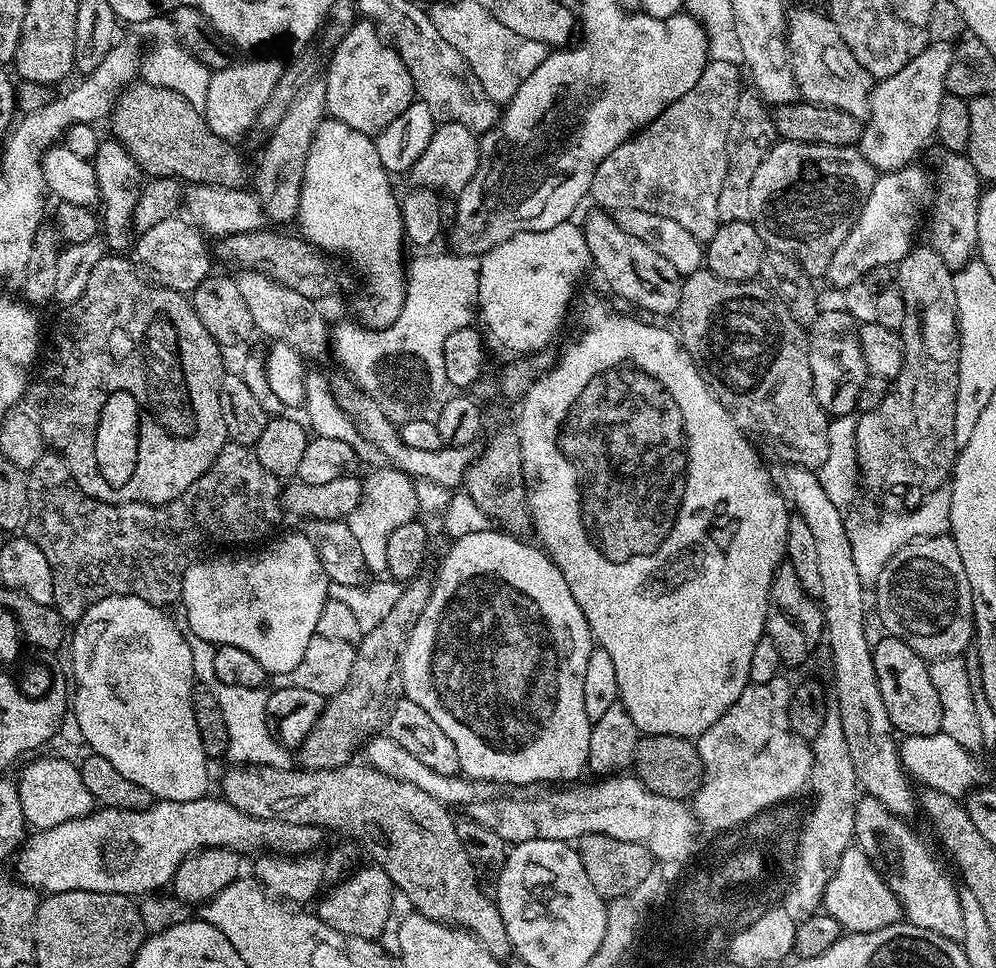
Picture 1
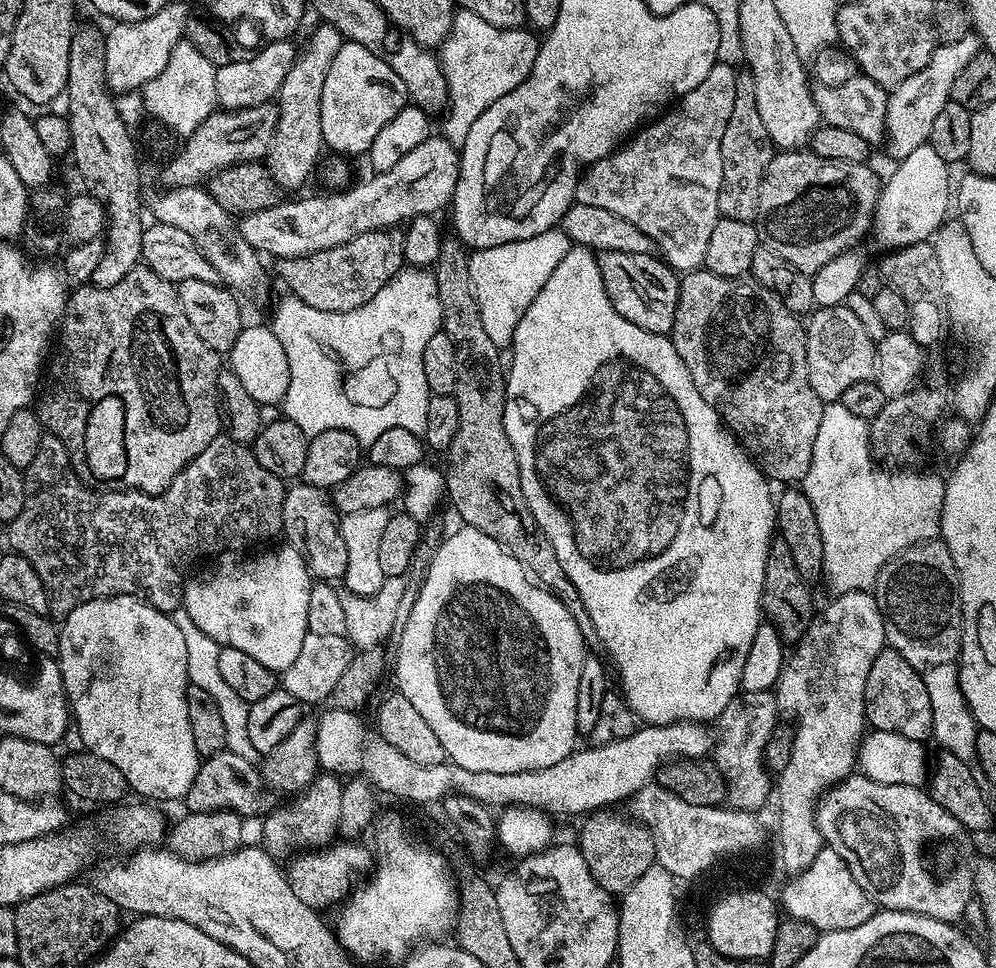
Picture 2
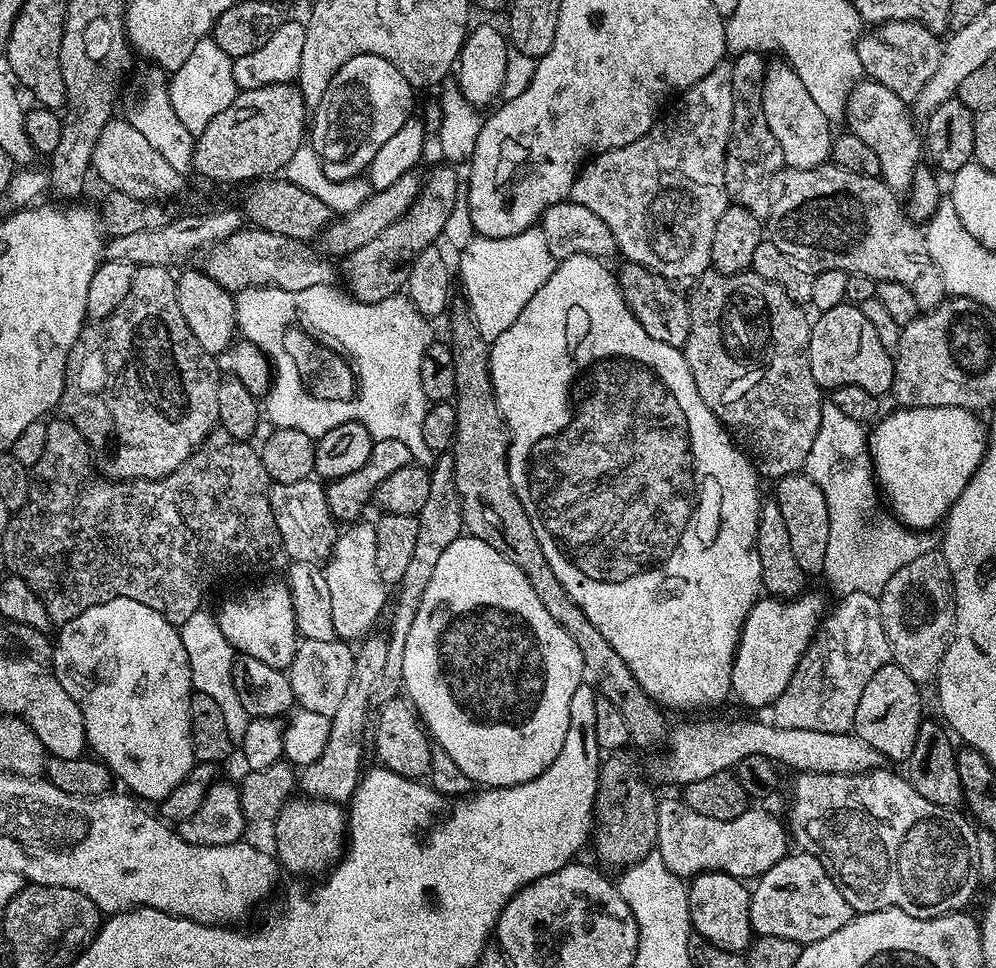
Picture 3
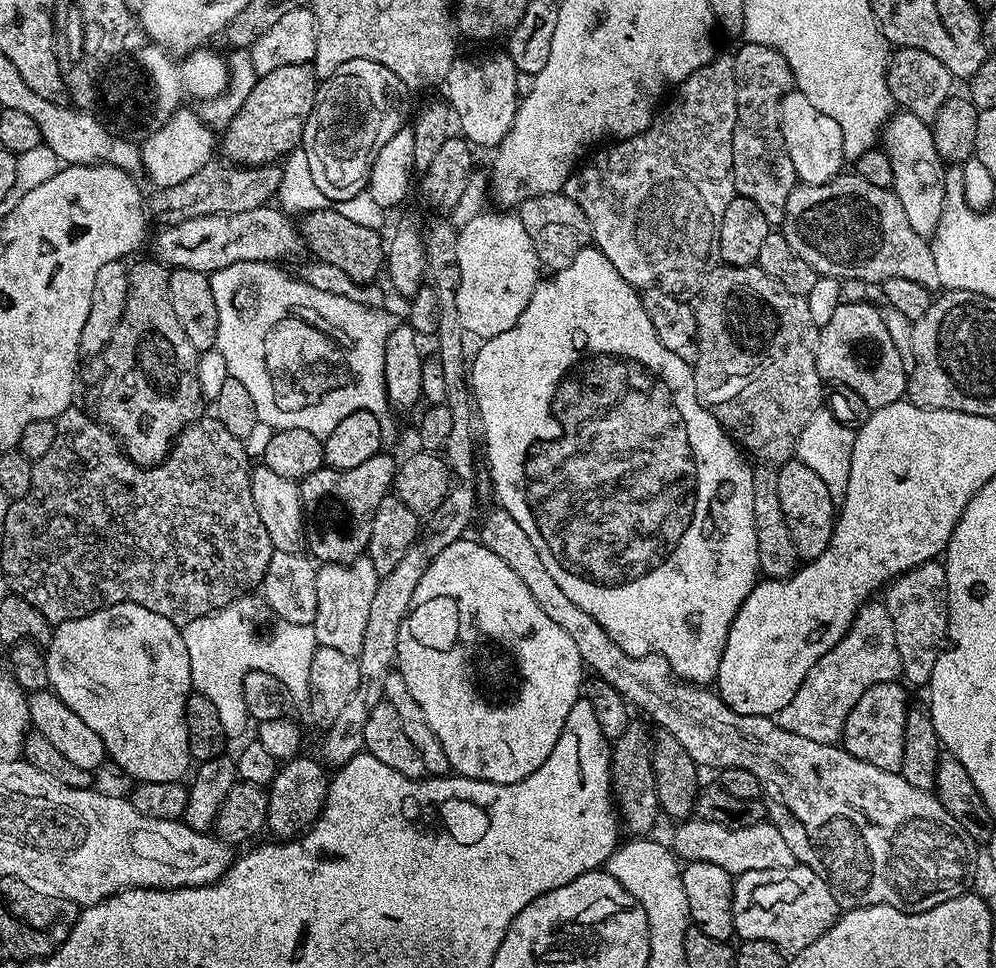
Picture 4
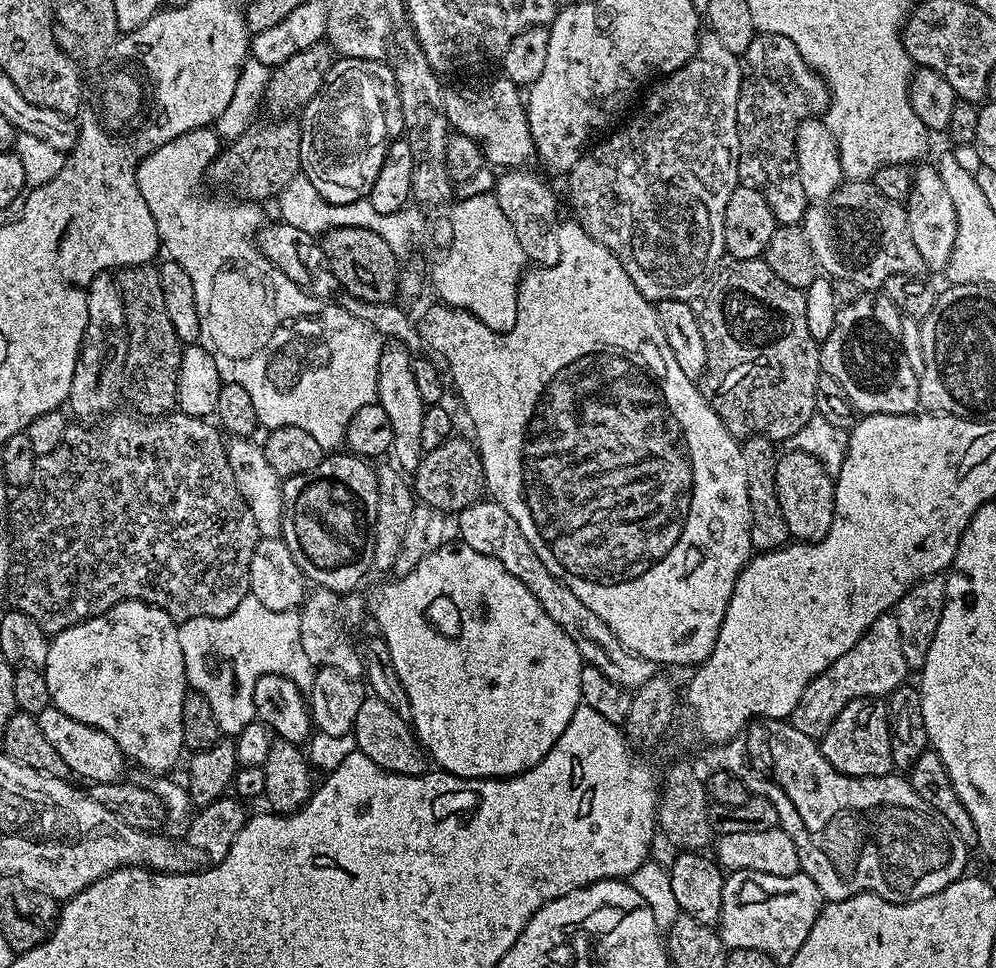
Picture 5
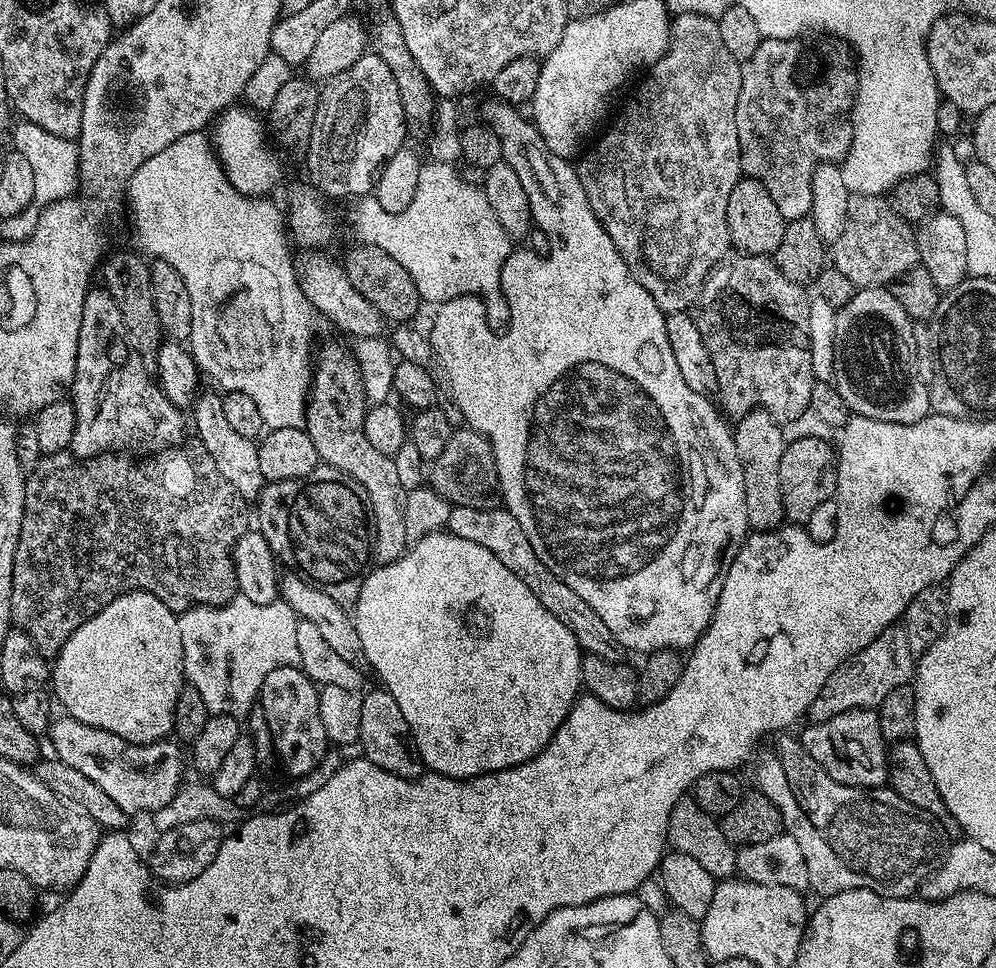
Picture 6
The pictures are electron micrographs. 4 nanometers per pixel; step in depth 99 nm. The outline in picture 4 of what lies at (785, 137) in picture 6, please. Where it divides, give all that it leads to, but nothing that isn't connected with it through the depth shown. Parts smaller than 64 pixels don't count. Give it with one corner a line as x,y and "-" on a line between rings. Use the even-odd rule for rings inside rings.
747,42
741,45
732,56
736,91
732,177
736,195
750,198
750,202
766,214
769,226
780,226
784,222
786,200
798,183
794,162
790,162
790,154
786,154
786,142
780,129
780,103
794,88
792,71
778,50

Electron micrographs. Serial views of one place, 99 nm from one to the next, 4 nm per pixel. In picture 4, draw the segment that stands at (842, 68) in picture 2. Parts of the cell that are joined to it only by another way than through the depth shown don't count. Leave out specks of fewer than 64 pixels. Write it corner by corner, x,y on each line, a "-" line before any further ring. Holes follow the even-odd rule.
897,111
882,129
882,151
890,158
890,167
894,169
891,189
898,202
902,202
910,226
920,236
935,236
938,218
942,218
942,201
946,198
946,165
938,154
938,146
934,146
931,123
918,118
918,114

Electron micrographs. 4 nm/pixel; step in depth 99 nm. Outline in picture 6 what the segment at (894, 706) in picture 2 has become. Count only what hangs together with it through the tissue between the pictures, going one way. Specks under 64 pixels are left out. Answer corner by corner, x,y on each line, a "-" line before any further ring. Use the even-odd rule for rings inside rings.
855,708
842,714
834,714
826,722
809,723
804,733
799,733
800,745
826,770
834,782
855,788
882,788
888,783
888,749
882,730
878,726
878,714
870,708

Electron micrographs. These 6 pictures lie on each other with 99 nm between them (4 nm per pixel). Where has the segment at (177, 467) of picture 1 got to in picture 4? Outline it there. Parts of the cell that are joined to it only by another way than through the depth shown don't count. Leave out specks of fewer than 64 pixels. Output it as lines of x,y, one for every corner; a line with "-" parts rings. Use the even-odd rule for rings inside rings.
155,258
140,260
128,268
128,297
126,310
114,338
104,349
104,377
96,392
94,415
105,428
109,428
119,441
124,455
143,468
161,464
168,455
177,436
200,419
204,408
204,396
200,393
200,360
196,347
186,338
174,305
170,302
170,269

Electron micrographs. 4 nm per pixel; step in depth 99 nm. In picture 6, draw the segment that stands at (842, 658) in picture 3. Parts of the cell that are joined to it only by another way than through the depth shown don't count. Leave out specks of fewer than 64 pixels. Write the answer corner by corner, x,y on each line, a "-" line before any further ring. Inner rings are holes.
902,626
882,630
882,634
878,634
878,638
870,642
870,646
858,650
858,654
854,654
848,660
843,660
838,670
834,670
834,674
826,678
826,686
818,690
818,698
814,698
814,702
808,708
807,719
817,724
826,722
834,718
834,714
842,714
846,710
875,710
879,708
882,698
890,694
890,690
909,683
913,676
914,657
910,650
910,642
906,642
906,630

